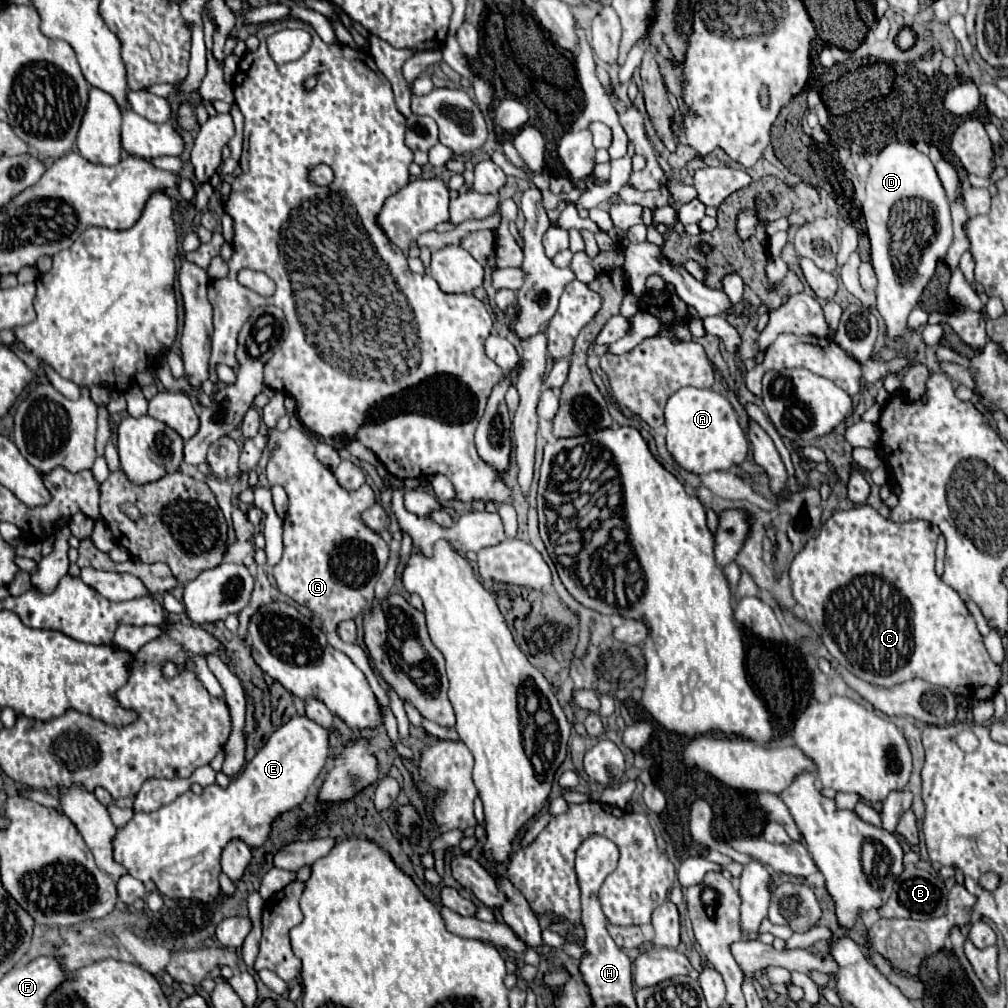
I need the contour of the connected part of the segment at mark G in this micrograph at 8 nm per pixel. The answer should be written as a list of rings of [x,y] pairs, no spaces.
[[[276,391],[270,403],[262,409],[262,421],[268,429],[272,429],[272,433],[268,435],[266,475],[270,485],[284,487],[288,495],[288,511],[284,517],[284,555],[280,563],[274,565],[272,575],[280,593],[288,595],[298,605],[310,609],[322,621],[322,627],[328,633],[336,633],[338,623],[356,619],[374,601],[374,585],[388,561],[386,541],[376,531],[366,527],[366,523],[362,523],[362,511],[376,503],[376,493],[368,483],[364,483],[358,491],[346,491],[338,483],[332,469],[318,461],[316,447],[304,429],[288,427],[286,431],[280,431],[276,427],[282,415],[286,415],[284,395],[282,391]]]

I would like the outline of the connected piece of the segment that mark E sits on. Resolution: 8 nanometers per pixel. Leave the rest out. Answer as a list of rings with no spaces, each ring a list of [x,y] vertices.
[[[292,717],[286,725],[276,729],[266,745],[256,753],[256,757],[246,765],[246,769],[230,783],[228,789],[218,787],[216,783],[206,787],[202,795],[192,791],[182,793],[168,805],[162,805],[158,811],[142,813],[134,811],[134,817],[116,829],[114,835],[114,861],[120,863],[132,877],[140,881],[152,879],[158,891],[170,899],[196,899],[196,901],[212,901],[218,891],[218,875],[220,875],[220,853],[226,843],[234,837],[240,837],[250,847],[260,847],[270,833],[272,821],[284,813],[300,805],[324,769],[328,757],[328,739],[330,733],[316,725],[308,717]]]

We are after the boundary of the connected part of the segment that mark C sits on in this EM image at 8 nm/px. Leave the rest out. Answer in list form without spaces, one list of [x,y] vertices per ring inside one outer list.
[[[866,503],[850,511],[836,511],[792,561],[794,599],[804,609],[806,621],[820,635],[828,653],[852,675],[880,687],[900,685],[918,677],[946,687],[954,695],[972,697],[980,689],[980,699],[992,699],[998,691],[1002,669],[990,661],[984,637],[978,633],[962,597],[934,571],[938,535],[940,531],[932,523],[894,523]]]

